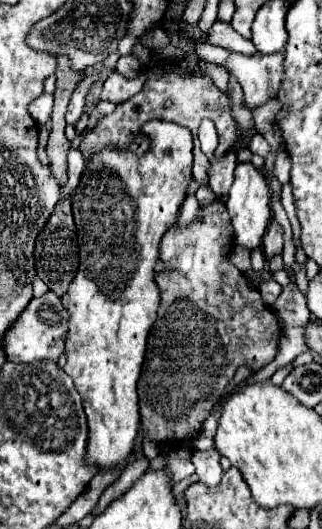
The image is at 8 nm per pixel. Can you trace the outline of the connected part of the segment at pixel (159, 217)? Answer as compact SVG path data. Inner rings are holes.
M148 121L140 127L140 133L150 139L150 147L144 155L134 155L124 147L102 147L100 153L94 153L86 161L80 183L72 193L80 265L74 281L62 297L62 305L70 315L66 337L68 363L64 365L64 371L74 379L88 417L90 435L86 461L96 463L100 469L122 465L134 447L140 423L136 383L144 361L148 331L156 319L160 303L160 293L154 281L154 265L160 257L158 245L168 227L178 221L178 209L192 179L192 135L186 127L172 121Z

